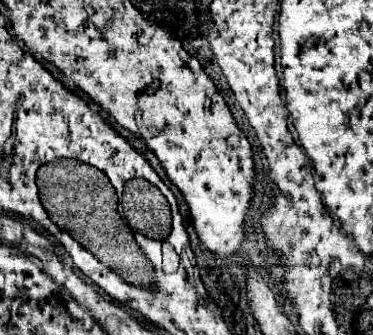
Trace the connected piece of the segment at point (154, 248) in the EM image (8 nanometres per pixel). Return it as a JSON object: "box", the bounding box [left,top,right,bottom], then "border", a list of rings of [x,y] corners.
{"box":[135,235,163,269],"border":[[[135,235],[139,247],[147,253],[147,257],[151,259],[151,263],[155,265],[155,269],[161,269],[161,247],[163,247],[163,241],[153,241],[153,239],[147,239],[145,235]]]}

